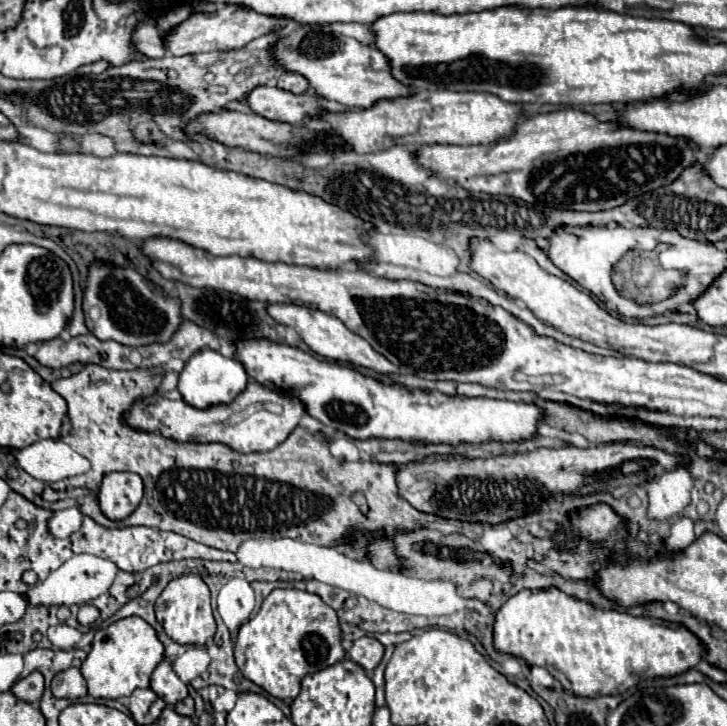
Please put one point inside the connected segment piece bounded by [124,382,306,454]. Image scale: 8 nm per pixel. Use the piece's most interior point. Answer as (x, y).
(259, 419)

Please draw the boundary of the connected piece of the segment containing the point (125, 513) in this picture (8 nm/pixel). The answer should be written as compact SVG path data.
M110 472L102 478L98 490L98 506L110 520L128 518L144 496L144 482L134 472Z

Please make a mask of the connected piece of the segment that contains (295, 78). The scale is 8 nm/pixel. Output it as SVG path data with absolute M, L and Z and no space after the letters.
M282 72L278 76L278 86L294 94L304 94L308 90L308 80L296 72Z

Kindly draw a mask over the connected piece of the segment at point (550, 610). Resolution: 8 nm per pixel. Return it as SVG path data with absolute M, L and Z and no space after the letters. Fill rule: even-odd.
M558 588L546 590L522 590L508 598L496 614L494 622L494 646L498 652L524 658L532 666L546 668L564 690L576 696L618 696L636 686L638 680L670 678L692 670L704 658L704 644L692 636L684 624L666 622L650 616L630 616L618 610L594 608L586 600L572 598Z

